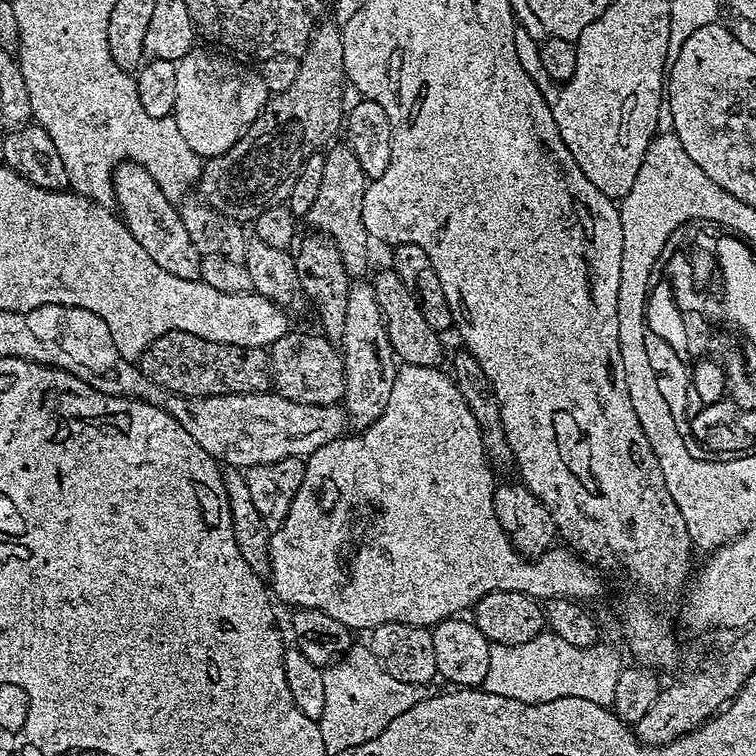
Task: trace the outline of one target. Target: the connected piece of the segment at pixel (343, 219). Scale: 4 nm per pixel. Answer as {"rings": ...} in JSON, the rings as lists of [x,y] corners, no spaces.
{"rings":[[[333,143],[324,152],[322,186],[318,189],[318,198],[314,201],[314,206],[310,206],[306,217],[307,223],[312,223],[317,233],[330,236],[339,243],[342,262],[352,278],[363,277],[360,275],[368,268],[370,237],[362,222],[362,202],[369,183],[368,175],[362,170],[354,150],[347,143]]]}

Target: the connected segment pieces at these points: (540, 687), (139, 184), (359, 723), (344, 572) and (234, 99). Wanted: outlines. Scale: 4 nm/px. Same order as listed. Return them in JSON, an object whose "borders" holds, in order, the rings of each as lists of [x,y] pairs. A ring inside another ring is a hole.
{"borders":[[[[545,630],[538,638],[522,642],[520,648],[494,644],[490,650],[490,670],[486,670],[483,691],[527,704],[541,704],[554,698],[586,698],[586,702],[612,708],[622,662],[619,654],[604,643],[598,642],[589,648],[575,648],[570,646],[570,642]]],[[[124,161],[115,169],[113,199],[124,224],[160,269],[178,278],[200,279],[202,257],[194,242],[190,242],[190,234],[186,234],[186,226],[180,218],[179,209],[172,200],[166,198],[144,167]]],[[[353,646],[343,658],[335,663],[328,665],[324,669],[324,681],[326,682],[326,710],[322,710],[322,718],[319,720],[322,730],[322,742],[324,743],[325,753],[332,754],[336,744],[348,743],[348,746],[365,744],[367,740],[373,740],[398,714],[410,710],[410,706],[418,703],[422,696],[417,685],[403,684],[390,674],[386,674],[374,658],[374,654],[366,646]]],[[[400,364],[396,370],[390,403],[386,405],[382,418],[378,418],[378,422],[374,422],[359,434],[352,434],[356,436],[345,435],[314,450],[314,454],[307,457],[302,486],[298,486],[298,494],[294,494],[294,502],[290,502],[290,514],[286,514],[280,529],[271,533],[270,592],[279,603],[281,600],[284,604],[292,604],[293,609],[320,610],[322,614],[330,614],[330,618],[338,618],[338,622],[342,622],[350,630],[357,630],[356,628],[371,630],[380,624],[390,622],[431,629],[444,620],[453,619],[457,614],[467,613],[475,608],[476,603],[483,596],[494,594],[498,590],[525,592],[541,602],[552,600],[556,596],[567,596],[577,602],[588,602],[588,599],[599,590],[601,577],[597,569],[587,564],[585,560],[581,560],[567,547],[553,546],[535,558],[525,558],[516,551],[504,527],[500,525],[498,509],[492,505],[494,473],[484,459],[482,434],[478,430],[478,422],[474,422],[474,414],[470,414],[470,406],[466,406],[462,394],[458,394],[458,386],[449,373],[440,371],[439,367],[427,368]]],[[[193,47],[191,52],[176,61],[178,98],[174,119],[178,130],[182,130],[182,138],[186,138],[186,142],[190,145],[190,150],[194,150],[202,158],[211,158],[222,155],[234,146],[234,142],[238,142],[240,135],[251,126],[254,118],[258,118],[258,114],[266,106],[270,93],[266,82],[262,82],[260,73],[255,67],[247,68],[244,65],[247,63],[231,55],[200,47]]]]}

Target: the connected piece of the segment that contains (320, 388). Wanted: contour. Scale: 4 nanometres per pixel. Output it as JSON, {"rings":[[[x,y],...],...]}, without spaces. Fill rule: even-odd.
{"rings":[[[290,330],[278,342],[270,346],[270,380],[275,391],[282,398],[290,398],[290,402],[302,402],[314,406],[340,404],[344,399],[344,358],[339,347],[327,340],[323,334],[311,336],[308,332]]]}

